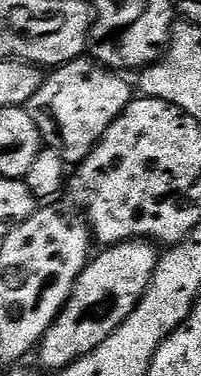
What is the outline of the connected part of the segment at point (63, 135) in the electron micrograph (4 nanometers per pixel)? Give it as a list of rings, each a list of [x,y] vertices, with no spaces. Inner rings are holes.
[[[81,57],[71,59],[69,63],[64,63],[61,67],[55,68],[45,78],[43,85],[38,89],[38,93],[34,93],[34,97],[30,97],[30,101],[26,104],[26,110],[30,113],[34,125],[38,125],[41,140],[51,150],[60,153],[64,164],[79,165],[94,149],[94,145],[98,145],[98,141],[104,136],[106,129],[110,129],[110,125],[114,125],[114,121],[132,102],[134,98],[133,84],[131,87],[124,79],[127,78],[123,74],[109,71],[107,67],[97,63],[95,59]]]

